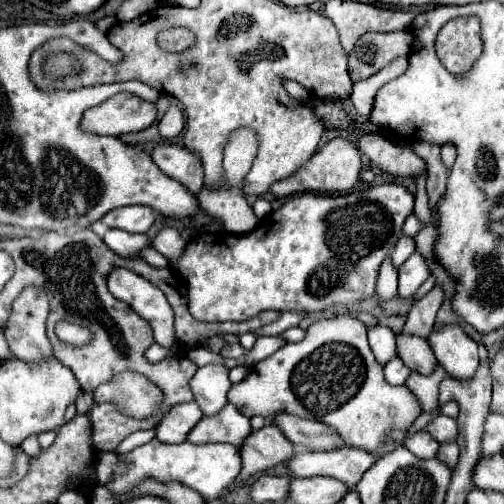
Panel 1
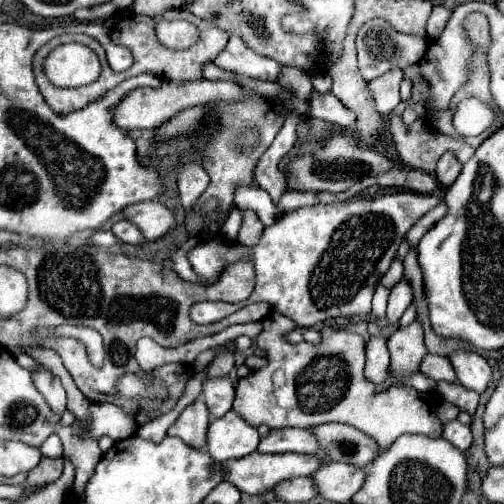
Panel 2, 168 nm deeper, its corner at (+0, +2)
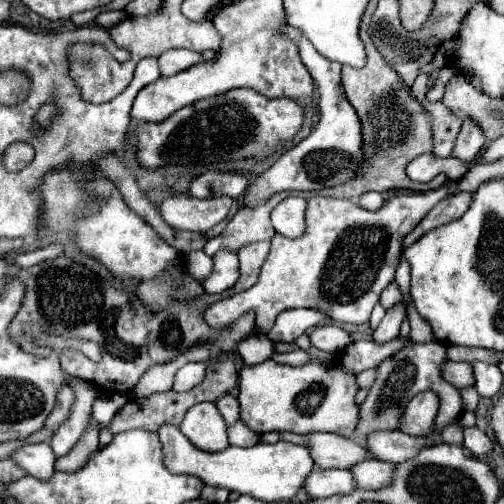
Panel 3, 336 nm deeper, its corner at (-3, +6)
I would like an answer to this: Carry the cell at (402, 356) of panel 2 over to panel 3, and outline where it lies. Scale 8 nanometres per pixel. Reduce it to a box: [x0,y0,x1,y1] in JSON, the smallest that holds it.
[353,342,463,444]

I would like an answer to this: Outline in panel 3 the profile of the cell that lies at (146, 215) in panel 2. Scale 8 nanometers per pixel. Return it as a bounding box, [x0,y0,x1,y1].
[159,194,231,232]

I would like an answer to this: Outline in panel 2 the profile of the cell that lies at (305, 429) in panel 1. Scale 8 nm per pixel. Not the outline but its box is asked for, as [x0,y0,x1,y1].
[308,422,380,468]

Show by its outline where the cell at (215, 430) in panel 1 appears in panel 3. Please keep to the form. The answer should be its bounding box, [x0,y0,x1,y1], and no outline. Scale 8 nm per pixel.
[229,420,257,446]

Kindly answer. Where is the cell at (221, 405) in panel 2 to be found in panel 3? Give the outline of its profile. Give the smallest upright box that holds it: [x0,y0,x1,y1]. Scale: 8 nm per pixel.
[217,394,239,426]

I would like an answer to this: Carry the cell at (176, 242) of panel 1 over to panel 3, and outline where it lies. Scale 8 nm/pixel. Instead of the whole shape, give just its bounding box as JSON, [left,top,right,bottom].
[203,249,239,294]

